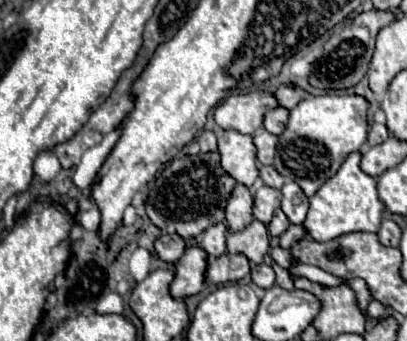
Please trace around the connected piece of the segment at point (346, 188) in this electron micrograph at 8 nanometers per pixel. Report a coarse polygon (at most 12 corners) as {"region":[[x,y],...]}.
{"region":[[352,152],[310,198],[304,228],[326,242],[378,232],[384,204]]}

